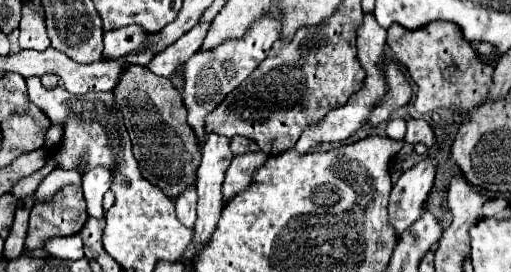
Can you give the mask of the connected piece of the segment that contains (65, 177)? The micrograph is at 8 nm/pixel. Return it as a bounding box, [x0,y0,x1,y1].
[35,168,81,200]

